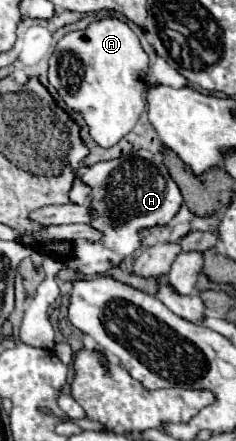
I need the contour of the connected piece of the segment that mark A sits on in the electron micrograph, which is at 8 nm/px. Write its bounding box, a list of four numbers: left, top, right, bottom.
[48,17,148,149]

